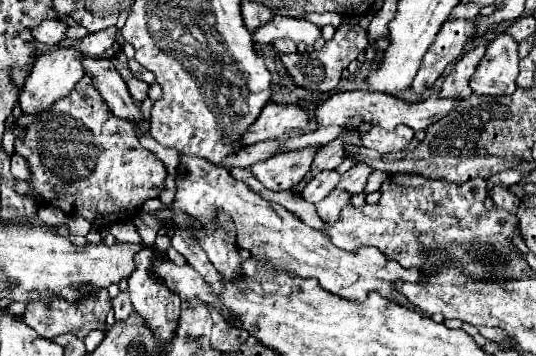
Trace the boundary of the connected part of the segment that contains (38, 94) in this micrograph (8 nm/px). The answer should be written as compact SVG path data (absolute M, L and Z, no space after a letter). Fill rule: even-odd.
M62 46L62 48L46 52L46 54L40 54L40 58L36 60L36 64L32 68L32 74L28 76L28 82L24 84L24 90L20 92L22 112L40 114L40 110L46 110L48 106L52 106L52 102L56 102L58 98L64 98L76 86L76 82L84 76L82 58L84 58L84 54L74 46L66 46L66 48Z

